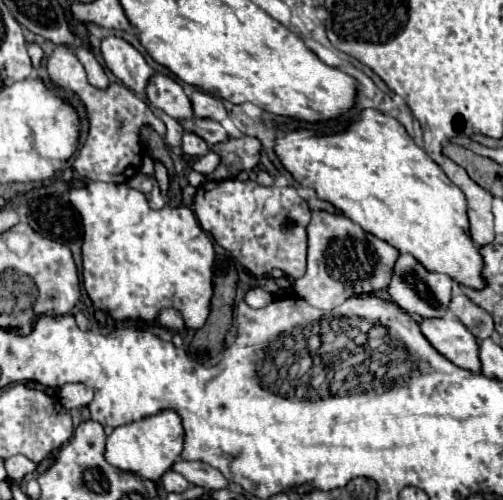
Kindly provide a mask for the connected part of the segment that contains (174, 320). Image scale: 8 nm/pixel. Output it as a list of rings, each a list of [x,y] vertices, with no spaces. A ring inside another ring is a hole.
[[[172,308],[162,310],[160,316],[158,316],[158,322],[160,322],[160,326],[164,326],[166,330],[172,330],[172,332],[182,332],[186,328],[180,312],[172,310]]]

